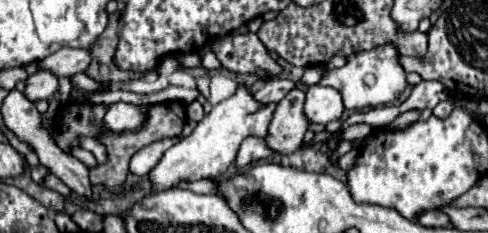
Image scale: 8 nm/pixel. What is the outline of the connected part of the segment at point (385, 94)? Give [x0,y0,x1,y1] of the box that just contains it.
[319,44,405,110]

